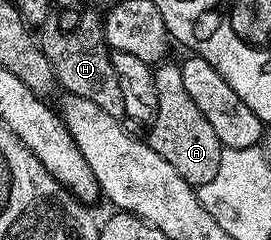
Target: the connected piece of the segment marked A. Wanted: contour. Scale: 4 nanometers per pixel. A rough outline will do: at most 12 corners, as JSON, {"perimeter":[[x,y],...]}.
{"perimeter":[[178,61],[154,67],[145,141],[193,188],[223,145],[189,97]]}

